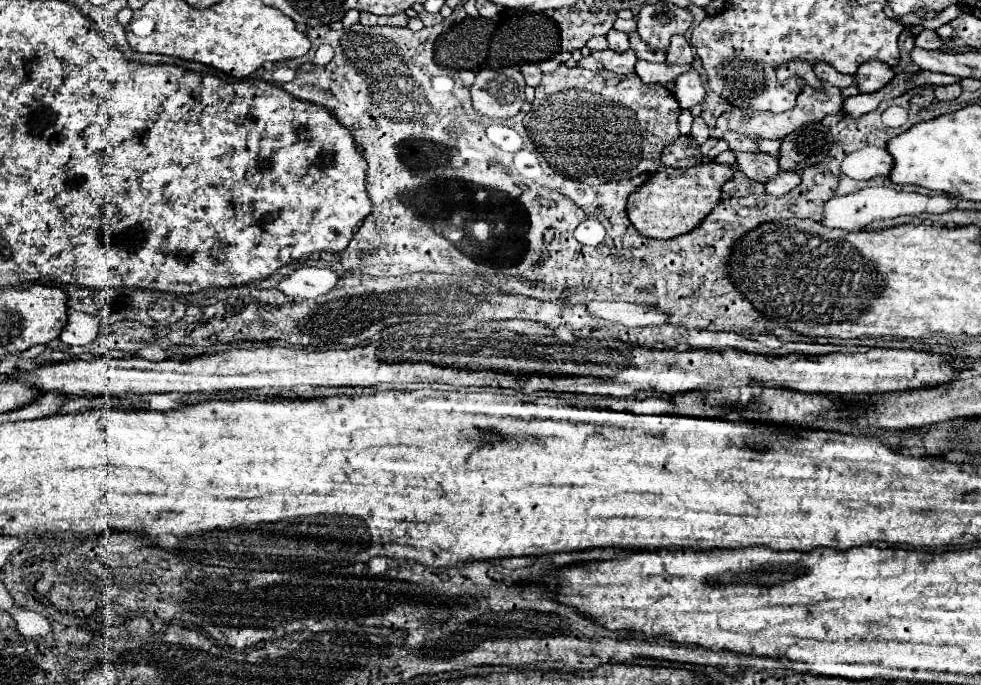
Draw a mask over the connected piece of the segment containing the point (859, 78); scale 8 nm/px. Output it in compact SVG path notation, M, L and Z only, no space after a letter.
M868 61L856 71L856 87L860 93L874 93L894 77L894 69L880 61Z

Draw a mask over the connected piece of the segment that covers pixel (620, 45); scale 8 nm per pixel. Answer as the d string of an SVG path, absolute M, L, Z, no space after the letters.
M612 29L612 31L606 35L606 39L608 39L608 49L612 49L612 51L616 51L616 53L624 53L624 51L630 49L628 35L624 35L624 33L616 31L616 29Z

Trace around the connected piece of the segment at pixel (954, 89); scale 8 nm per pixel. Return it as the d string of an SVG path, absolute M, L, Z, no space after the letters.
M956 83L956 85L942 85L942 87L936 87L934 89L934 95L938 101L954 101L958 99L962 93L962 87Z

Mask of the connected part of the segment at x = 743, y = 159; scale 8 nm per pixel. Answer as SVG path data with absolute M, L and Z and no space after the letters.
M736 153L738 165L744 171L744 175L758 183L768 183L772 177L780 173L778 159L774 159L768 153Z

